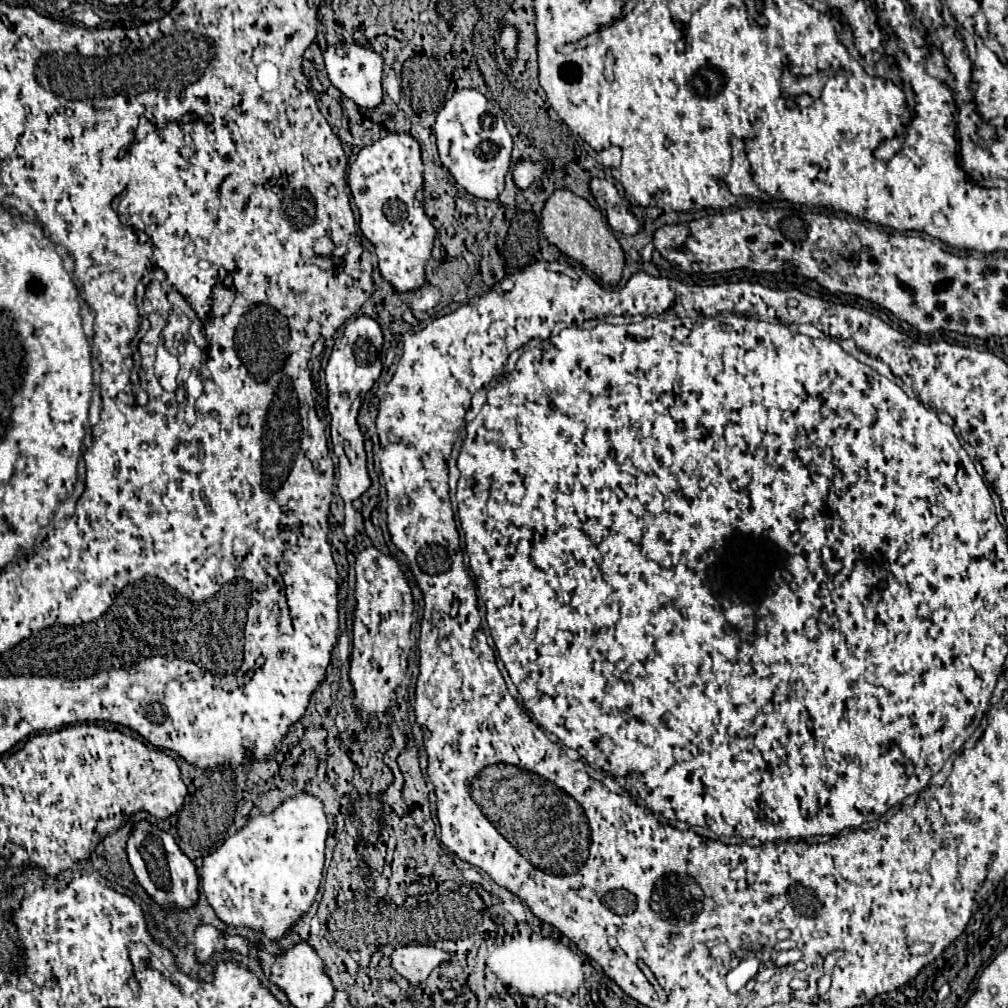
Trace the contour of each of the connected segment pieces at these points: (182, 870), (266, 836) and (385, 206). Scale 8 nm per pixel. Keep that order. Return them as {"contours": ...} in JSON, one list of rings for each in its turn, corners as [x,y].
{"contours":[[[[137,820],[127,840],[127,856],[139,884],[149,896],[153,896],[159,906],[183,910],[197,902],[199,878],[195,872],[195,864],[187,858],[187,854],[181,852],[169,832],[153,826],[149,820]]],[[[307,792],[283,800],[269,814],[253,816],[239,832],[203,858],[201,886],[207,902],[229,926],[259,928],[271,940],[283,938],[317,896],[327,834],[323,804]]],[[[387,134],[373,144],[361,148],[349,168],[349,188],[361,216],[361,232],[373,244],[381,276],[395,292],[417,290],[425,282],[425,266],[431,258],[435,228],[423,210],[423,162],[419,142],[409,134]]]]}

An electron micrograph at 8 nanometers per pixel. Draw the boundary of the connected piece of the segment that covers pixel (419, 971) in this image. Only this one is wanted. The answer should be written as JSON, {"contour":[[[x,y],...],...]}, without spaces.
{"contour":[[[399,946],[391,956],[393,968],[411,984],[420,984],[435,966],[449,960],[449,954],[433,946]]]}

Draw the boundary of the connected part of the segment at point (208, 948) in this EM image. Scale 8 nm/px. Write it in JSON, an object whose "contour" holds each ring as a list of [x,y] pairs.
{"contour":[[[199,924],[195,928],[195,952],[199,962],[207,962],[215,952],[225,948],[225,936],[211,924]]]}

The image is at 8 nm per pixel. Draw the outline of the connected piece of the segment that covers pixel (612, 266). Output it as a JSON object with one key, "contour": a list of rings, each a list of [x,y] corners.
{"contour":[[[555,190],[541,210],[541,226],[545,238],[553,246],[557,246],[565,256],[581,262],[589,272],[599,276],[603,282],[617,284],[621,280],[625,264],[621,244],[609,230],[605,216],[597,208],[593,208],[585,198],[569,190]]]}

